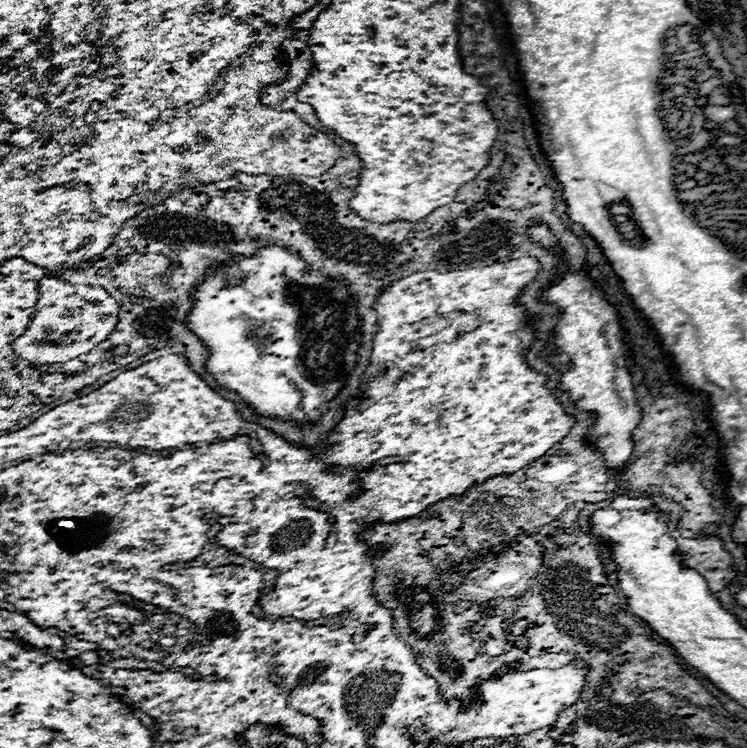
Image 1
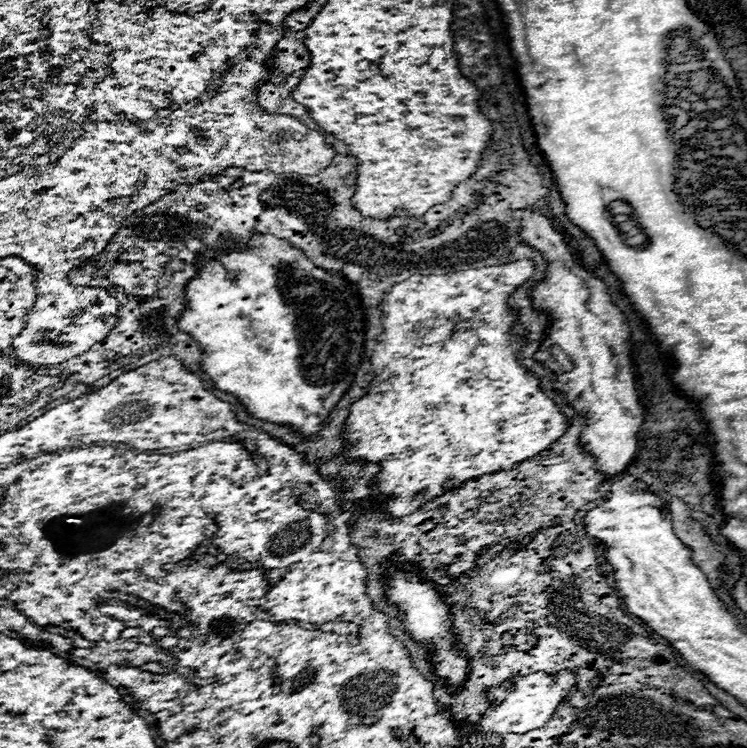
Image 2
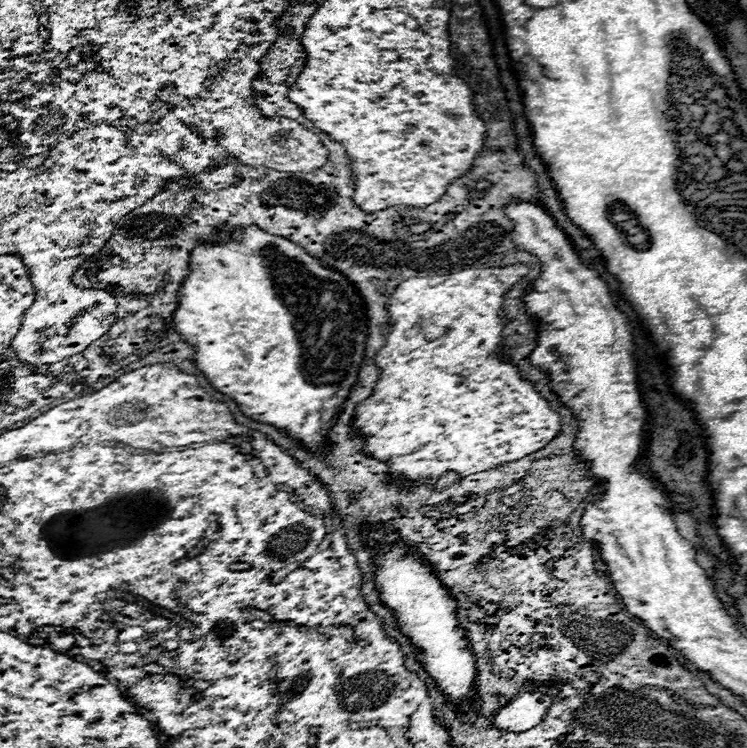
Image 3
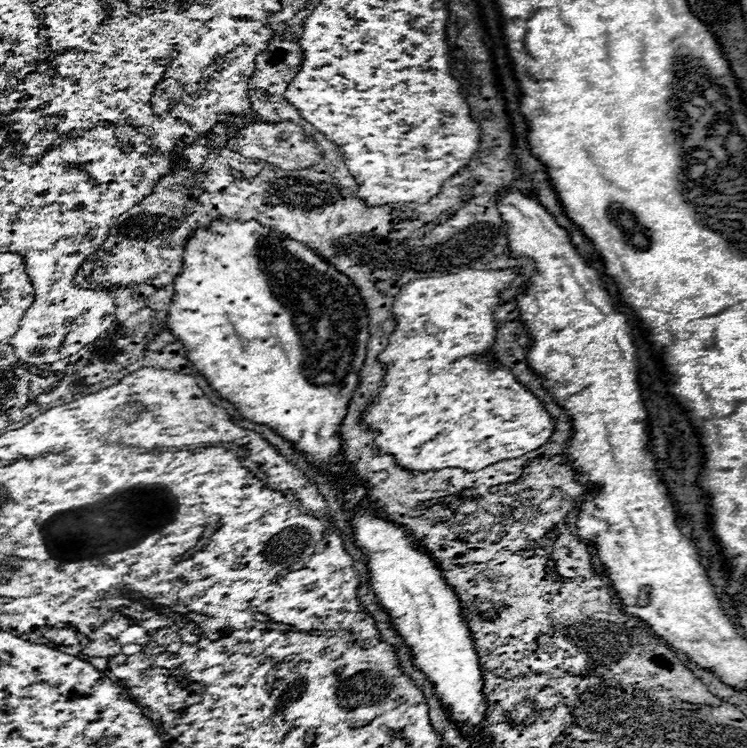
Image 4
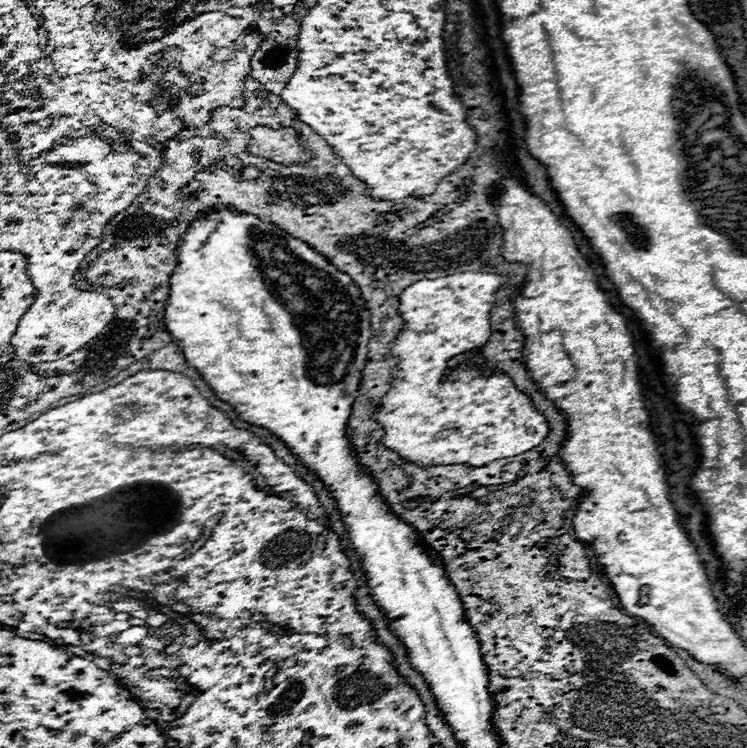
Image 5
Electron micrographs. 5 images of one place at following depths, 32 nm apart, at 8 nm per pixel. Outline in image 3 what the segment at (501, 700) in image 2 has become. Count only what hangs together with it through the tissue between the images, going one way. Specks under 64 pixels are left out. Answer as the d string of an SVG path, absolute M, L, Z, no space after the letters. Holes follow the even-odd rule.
M540 686L536 694L522 694L518 700L514 700L508 708L500 710L500 714L496 716L496 726L502 726L506 730L514 730L514 732L524 732L534 728L536 724L542 722L548 706L552 700L544 700L540 702L540 694L546 692L548 686Z

